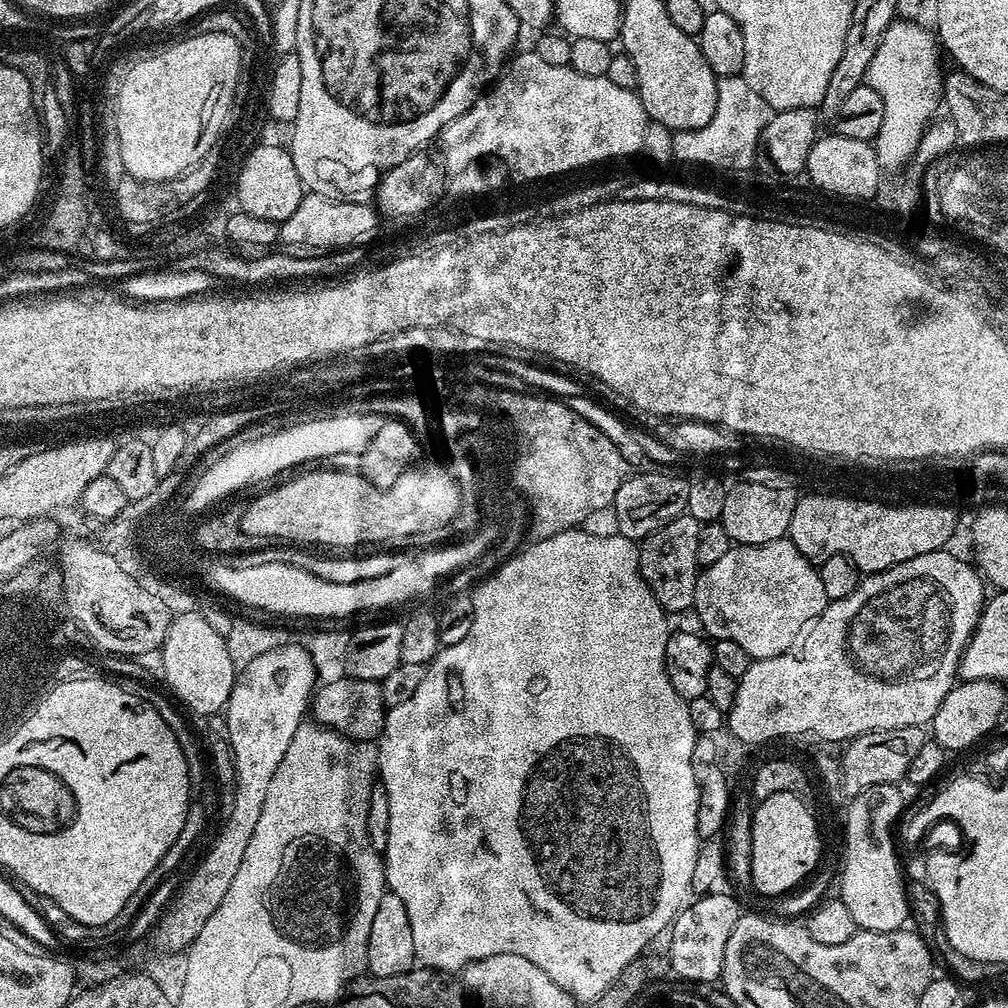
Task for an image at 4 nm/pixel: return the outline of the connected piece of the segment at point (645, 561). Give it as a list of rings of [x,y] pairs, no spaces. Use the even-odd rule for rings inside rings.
[[[681,514],[639,541],[640,573],[665,613],[684,612],[696,603],[696,581],[702,571],[698,562],[698,534],[701,523]]]

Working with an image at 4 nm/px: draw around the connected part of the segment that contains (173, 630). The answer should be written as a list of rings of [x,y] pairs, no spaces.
[[[199,611],[178,613],[170,622],[158,657],[160,656],[160,664],[164,667],[164,680],[169,688],[167,691],[189,713],[192,711],[196,716],[212,716],[215,712],[216,715],[223,713],[227,708],[238,671],[238,664],[232,661],[228,643],[226,637],[218,634],[218,630],[214,630],[214,626],[210,626],[210,622],[206,622]]]

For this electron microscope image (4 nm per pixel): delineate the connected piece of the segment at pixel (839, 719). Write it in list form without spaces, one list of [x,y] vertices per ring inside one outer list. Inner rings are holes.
[[[945,550],[922,554],[918,558],[910,558],[910,562],[895,564],[893,568],[865,575],[854,590],[854,594],[831,601],[823,614],[812,621],[810,627],[803,633],[797,648],[787,648],[774,658],[753,660],[750,670],[746,670],[746,674],[738,678],[734,706],[726,714],[726,726],[729,730],[735,729],[746,740],[760,740],[760,737],[772,736],[773,733],[794,732],[799,737],[847,742],[867,732],[902,730],[902,726],[918,728],[931,725],[934,714],[938,714],[938,706],[942,706],[942,698],[946,698],[946,694],[950,694],[950,690],[957,683],[964,647],[974,634],[976,623],[980,621],[980,611],[986,603],[984,588],[986,589],[986,584],[981,573],[971,563],[959,561]]]

